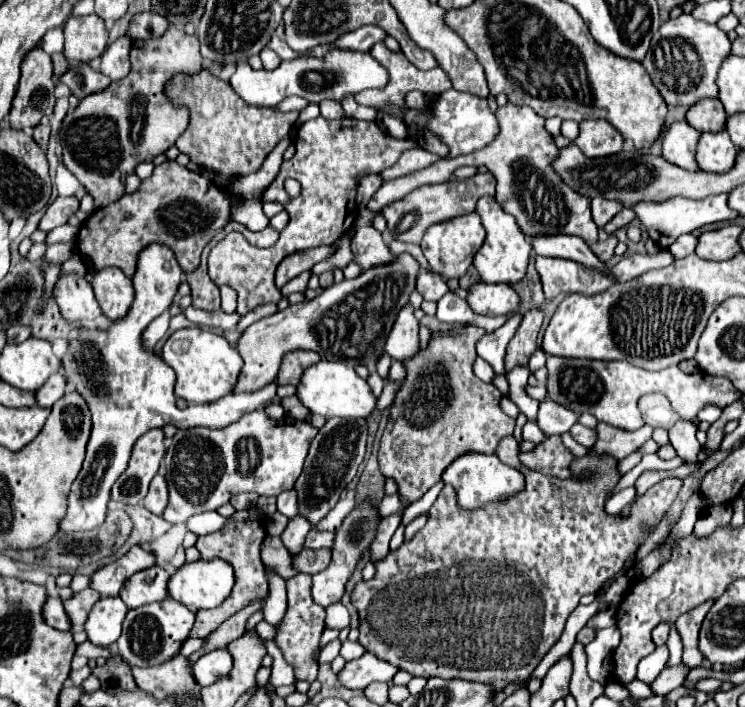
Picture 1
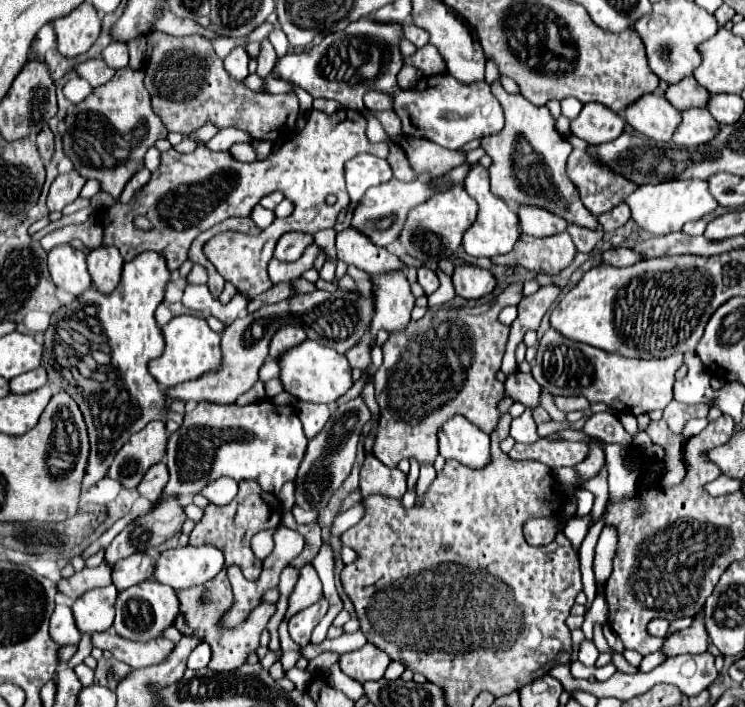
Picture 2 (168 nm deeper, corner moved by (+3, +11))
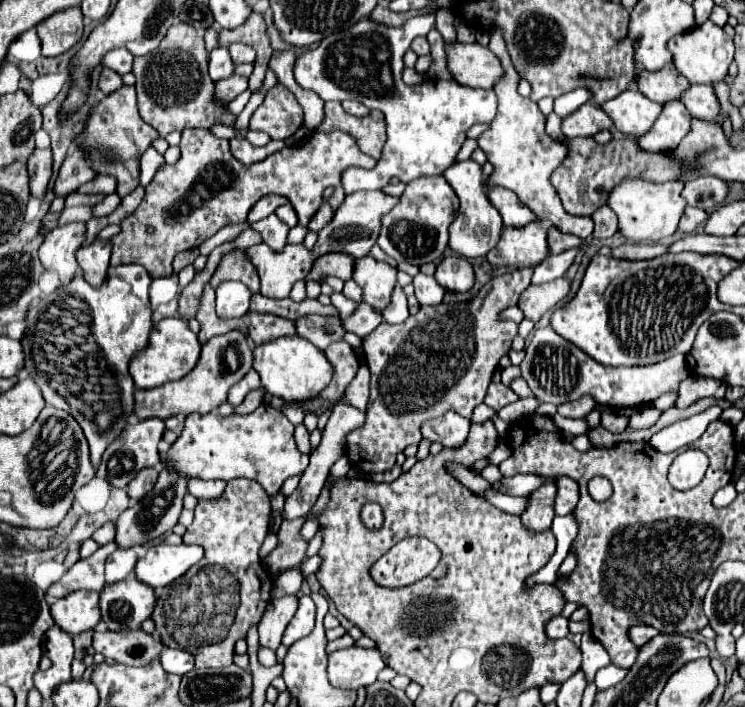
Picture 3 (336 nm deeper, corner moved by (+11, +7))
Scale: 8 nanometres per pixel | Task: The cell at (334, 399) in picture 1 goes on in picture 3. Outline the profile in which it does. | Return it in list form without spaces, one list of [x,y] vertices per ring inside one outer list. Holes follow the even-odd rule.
[[[297,335],[281,337],[271,343],[259,345],[253,349],[253,355],[255,355],[253,369],[261,375],[265,391],[283,401],[297,401],[297,403],[311,401],[313,397],[317,397],[317,393],[321,393],[329,385],[333,377],[333,365],[325,357],[325,353]]]

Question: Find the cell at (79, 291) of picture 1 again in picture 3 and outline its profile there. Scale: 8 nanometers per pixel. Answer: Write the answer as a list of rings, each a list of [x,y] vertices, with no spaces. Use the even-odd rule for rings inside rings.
[[[69,223],[63,227],[53,229],[41,249],[39,249],[39,259],[45,269],[55,271],[65,285],[77,275],[77,261],[75,261],[75,251],[83,243],[83,233],[85,233],[85,223]]]

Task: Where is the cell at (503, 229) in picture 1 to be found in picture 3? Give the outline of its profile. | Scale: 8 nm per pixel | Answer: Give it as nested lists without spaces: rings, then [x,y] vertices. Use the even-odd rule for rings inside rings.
[[[473,159],[459,161],[459,163],[453,163],[443,175],[445,175],[447,183],[453,187],[453,191],[457,193],[457,197],[461,201],[459,213],[457,213],[455,221],[451,223],[451,227],[449,227],[449,247],[455,253],[459,253],[467,259],[487,255],[497,245],[505,225],[503,225],[497,209],[493,207],[493,203],[489,201],[489,197],[485,193],[481,165],[477,165]]]

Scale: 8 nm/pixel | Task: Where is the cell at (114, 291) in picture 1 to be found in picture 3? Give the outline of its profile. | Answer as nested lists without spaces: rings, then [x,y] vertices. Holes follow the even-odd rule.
[[[99,239],[77,251],[77,263],[83,269],[83,277],[89,285],[93,287],[103,285],[109,269],[109,257],[111,257],[111,243]]]

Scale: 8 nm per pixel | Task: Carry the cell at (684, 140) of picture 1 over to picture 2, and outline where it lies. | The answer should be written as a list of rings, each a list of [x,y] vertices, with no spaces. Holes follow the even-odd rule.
[[[647,93],[645,97],[633,101],[629,109],[625,109],[625,121],[637,133],[647,135],[649,139],[671,141],[673,129],[677,129],[677,121],[681,121],[681,115],[669,105],[665,97]]]

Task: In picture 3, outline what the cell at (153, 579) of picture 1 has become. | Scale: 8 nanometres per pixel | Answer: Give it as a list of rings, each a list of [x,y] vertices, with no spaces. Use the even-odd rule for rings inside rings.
[[[117,549],[107,559],[107,565],[105,565],[105,581],[107,581],[107,585],[113,585],[117,581],[127,579],[133,573],[133,569],[135,569],[137,559],[139,557],[137,557],[137,553],[133,549],[125,549],[125,551]]]

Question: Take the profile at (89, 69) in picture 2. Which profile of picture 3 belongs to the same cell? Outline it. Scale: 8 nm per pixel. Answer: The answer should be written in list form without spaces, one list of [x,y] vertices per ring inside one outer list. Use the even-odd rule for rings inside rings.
[[[103,69],[103,71],[101,71],[99,89],[101,89],[103,93],[113,93],[113,91],[119,89],[121,85],[123,85],[123,81],[121,81],[121,77],[119,77],[115,71],[111,71],[111,69]]]

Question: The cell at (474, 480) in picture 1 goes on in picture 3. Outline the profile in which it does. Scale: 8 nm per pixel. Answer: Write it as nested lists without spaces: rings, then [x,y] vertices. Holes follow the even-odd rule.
[[[449,411],[437,419],[425,421],[421,425],[421,433],[425,439],[433,443],[441,443],[445,449],[459,449],[469,435],[469,421],[455,411]]]

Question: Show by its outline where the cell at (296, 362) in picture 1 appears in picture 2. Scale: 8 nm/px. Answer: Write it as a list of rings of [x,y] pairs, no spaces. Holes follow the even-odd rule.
[[[283,325],[271,339],[271,345],[269,345],[269,355],[273,359],[277,359],[283,351],[303,343],[307,339],[305,331],[301,327],[295,327],[295,325]]]

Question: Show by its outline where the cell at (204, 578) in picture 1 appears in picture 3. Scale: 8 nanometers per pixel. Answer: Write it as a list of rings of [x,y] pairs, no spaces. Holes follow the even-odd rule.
[[[155,545],[137,561],[135,575],[153,589],[161,589],[183,577],[193,565],[203,559],[203,547],[197,545]]]

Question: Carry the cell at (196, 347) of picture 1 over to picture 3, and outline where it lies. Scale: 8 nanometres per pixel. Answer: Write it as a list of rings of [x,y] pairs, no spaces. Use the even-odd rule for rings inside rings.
[[[183,317],[161,319],[151,331],[147,349],[133,357],[129,371],[137,389],[153,389],[169,381],[183,379],[189,371],[193,371],[193,367],[199,361],[199,355],[201,355],[201,343],[197,335],[189,329],[189,323]]]

